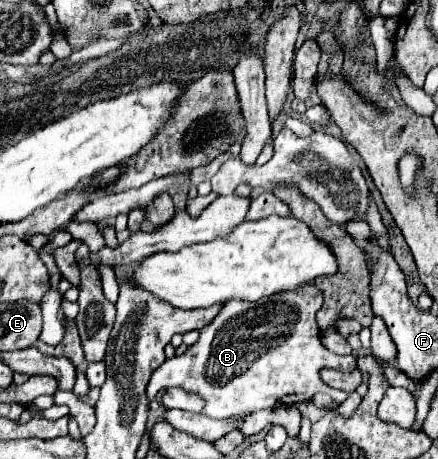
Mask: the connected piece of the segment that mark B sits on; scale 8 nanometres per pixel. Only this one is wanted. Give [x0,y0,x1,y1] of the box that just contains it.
[147,283,357,419]

